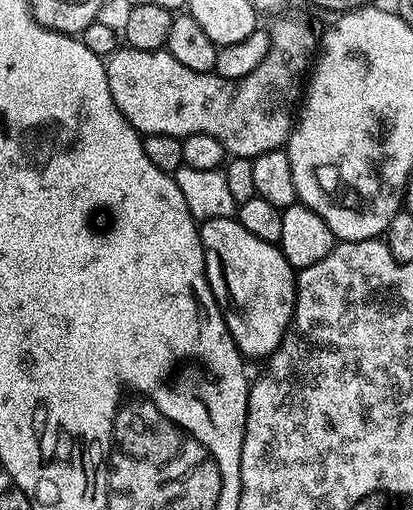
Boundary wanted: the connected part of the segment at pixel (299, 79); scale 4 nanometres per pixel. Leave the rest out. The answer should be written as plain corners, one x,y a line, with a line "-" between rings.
289,18
270,25
269,31
269,54
263,59
261,66
257,66
257,70
245,74
245,78
240,80
226,80
223,76
215,75
214,71
189,70
189,66
181,66
181,62
177,62
177,58
173,58
173,54
166,50
154,52
120,46
105,60
109,94
113,94
117,110
125,114
131,127
140,134
169,134
180,138
189,134
213,134
213,138
217,138
231,156
254,160
269,150
283,148
291,137
293,117
297,112
297,97
304,87
305,77
312,67
313,53
317,48
317,36
314,36
310,27
303,32
289,32

